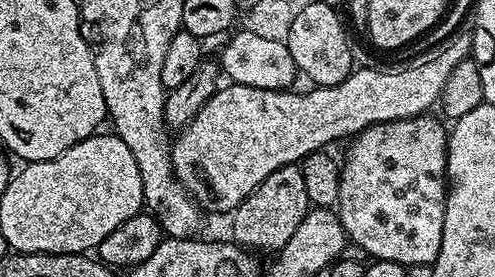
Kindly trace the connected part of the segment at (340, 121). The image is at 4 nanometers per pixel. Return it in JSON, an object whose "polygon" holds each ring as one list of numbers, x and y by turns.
{"polygon":[[463,27,447,39,447,47,432,53,420,63,411,63,408,67,399,67,396,71,382,71,379,67,356,66,351,74,332,87,312,86,312,91,298,95,295,89,270,91,253,88,249,85,228,82,227,87,220,86,208,103,193,117,193,121,181,128,179,135,171,143,171,160,175,176,187,194,199,204,200,208,230,213,253,193,277,169,290,163,298,164,314,151,324,150,334,139,346,140,354,137,367,127,378,123,388,123,398,119,411,119,432,110,439,102,441,89,445,89,445,80,461,61,472,58,472,28]]}

